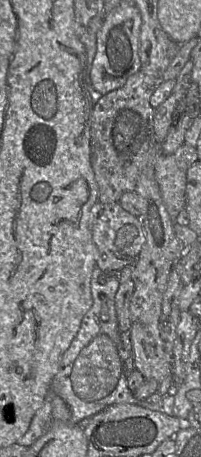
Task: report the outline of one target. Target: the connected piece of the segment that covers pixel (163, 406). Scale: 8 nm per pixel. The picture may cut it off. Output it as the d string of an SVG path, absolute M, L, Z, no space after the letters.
M102 274L92 277L93 304L84 316L70 347L64 353L59 371L51 383L50 391L60 396L68 405L71 422L74 424L80 424L82 420L91 418L105 408L120 403L135 404L152 411L173 415L173 394L163 396L158 404L150 404L146 400L136 399L128 387L125 360L129 352L124 350L120 337L115 306L115 296L119 285L117 275Z

